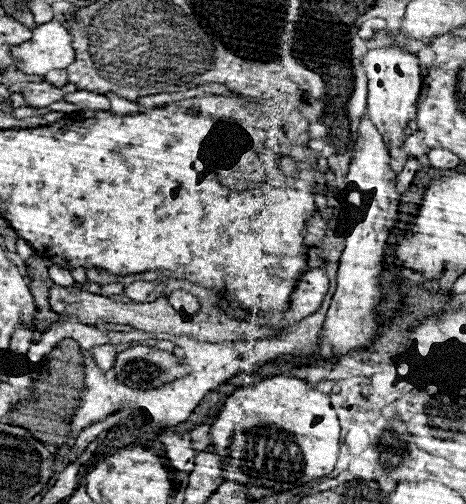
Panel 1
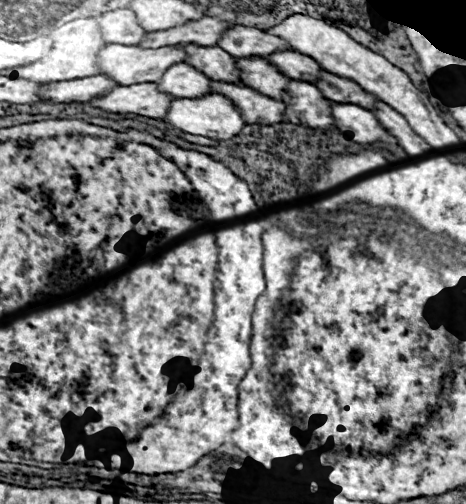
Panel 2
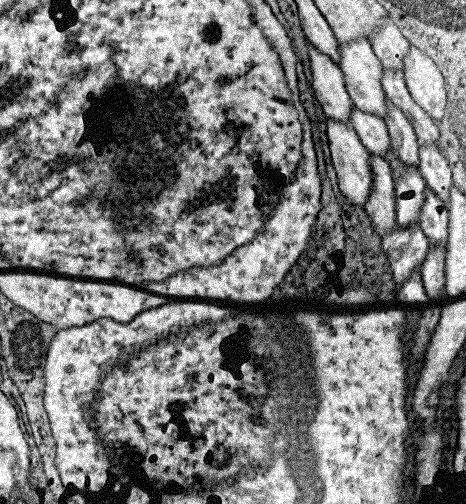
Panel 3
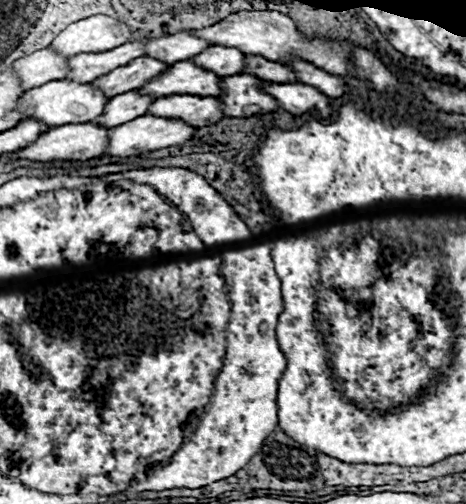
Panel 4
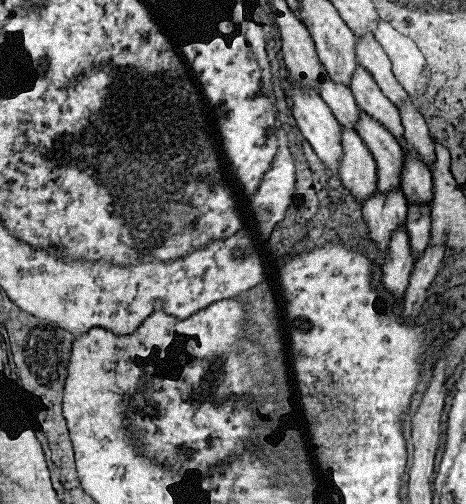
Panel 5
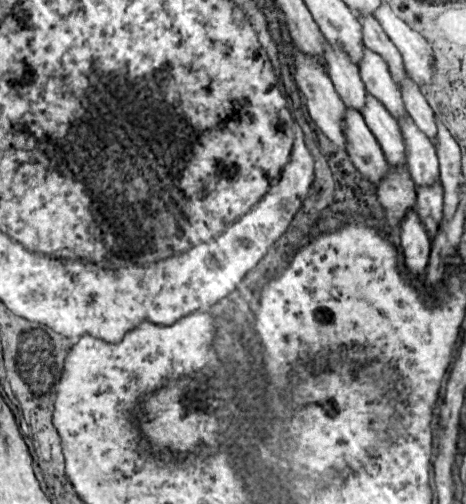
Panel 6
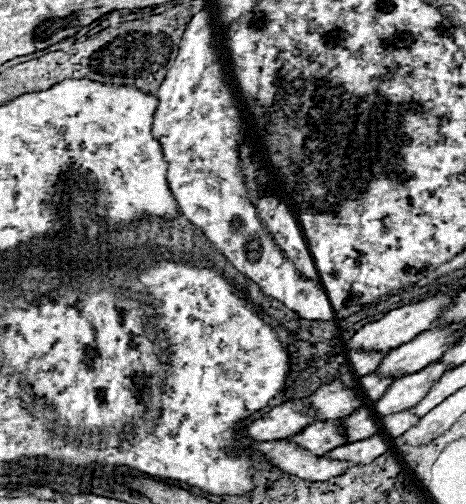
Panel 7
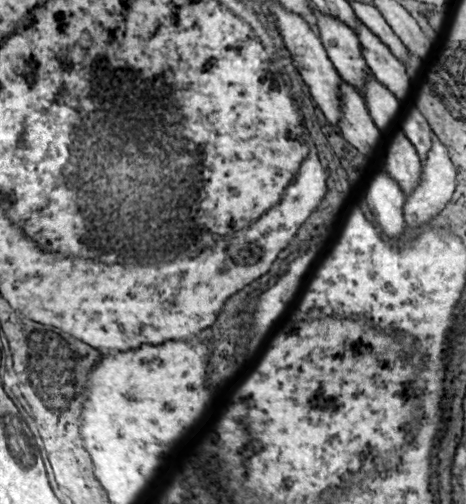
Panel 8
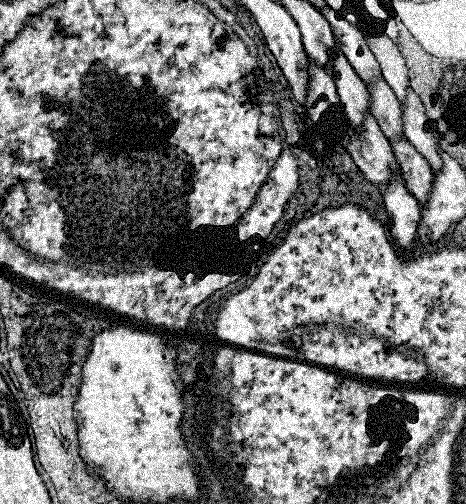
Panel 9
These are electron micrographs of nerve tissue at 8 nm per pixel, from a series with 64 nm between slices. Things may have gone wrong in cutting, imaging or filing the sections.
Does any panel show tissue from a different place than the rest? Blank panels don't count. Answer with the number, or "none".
1

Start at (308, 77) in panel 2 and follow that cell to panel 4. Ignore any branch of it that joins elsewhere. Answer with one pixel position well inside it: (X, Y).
(224, 61)

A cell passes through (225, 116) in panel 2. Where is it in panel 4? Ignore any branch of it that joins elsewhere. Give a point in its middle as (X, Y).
(137, 135)

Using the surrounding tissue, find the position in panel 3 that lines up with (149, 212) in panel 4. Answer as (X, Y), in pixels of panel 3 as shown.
(273, 166)

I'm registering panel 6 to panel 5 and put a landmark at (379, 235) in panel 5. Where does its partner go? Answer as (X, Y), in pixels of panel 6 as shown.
(395, 229)

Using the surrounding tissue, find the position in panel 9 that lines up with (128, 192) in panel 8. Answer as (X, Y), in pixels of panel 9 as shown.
(114, 200)

